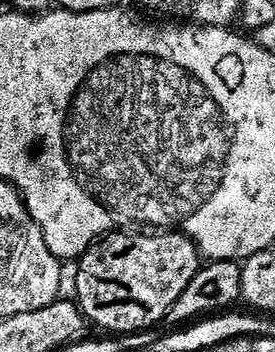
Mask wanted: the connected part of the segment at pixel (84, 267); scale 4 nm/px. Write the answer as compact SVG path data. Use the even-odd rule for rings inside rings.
M111 230L97 242L90 245L77 257L76 303L83 317L99 324L110 334L136 333L139 330L153 329L165 317L166 312L180 296L180 290L198 272L200 253L198 245L181 230Z

